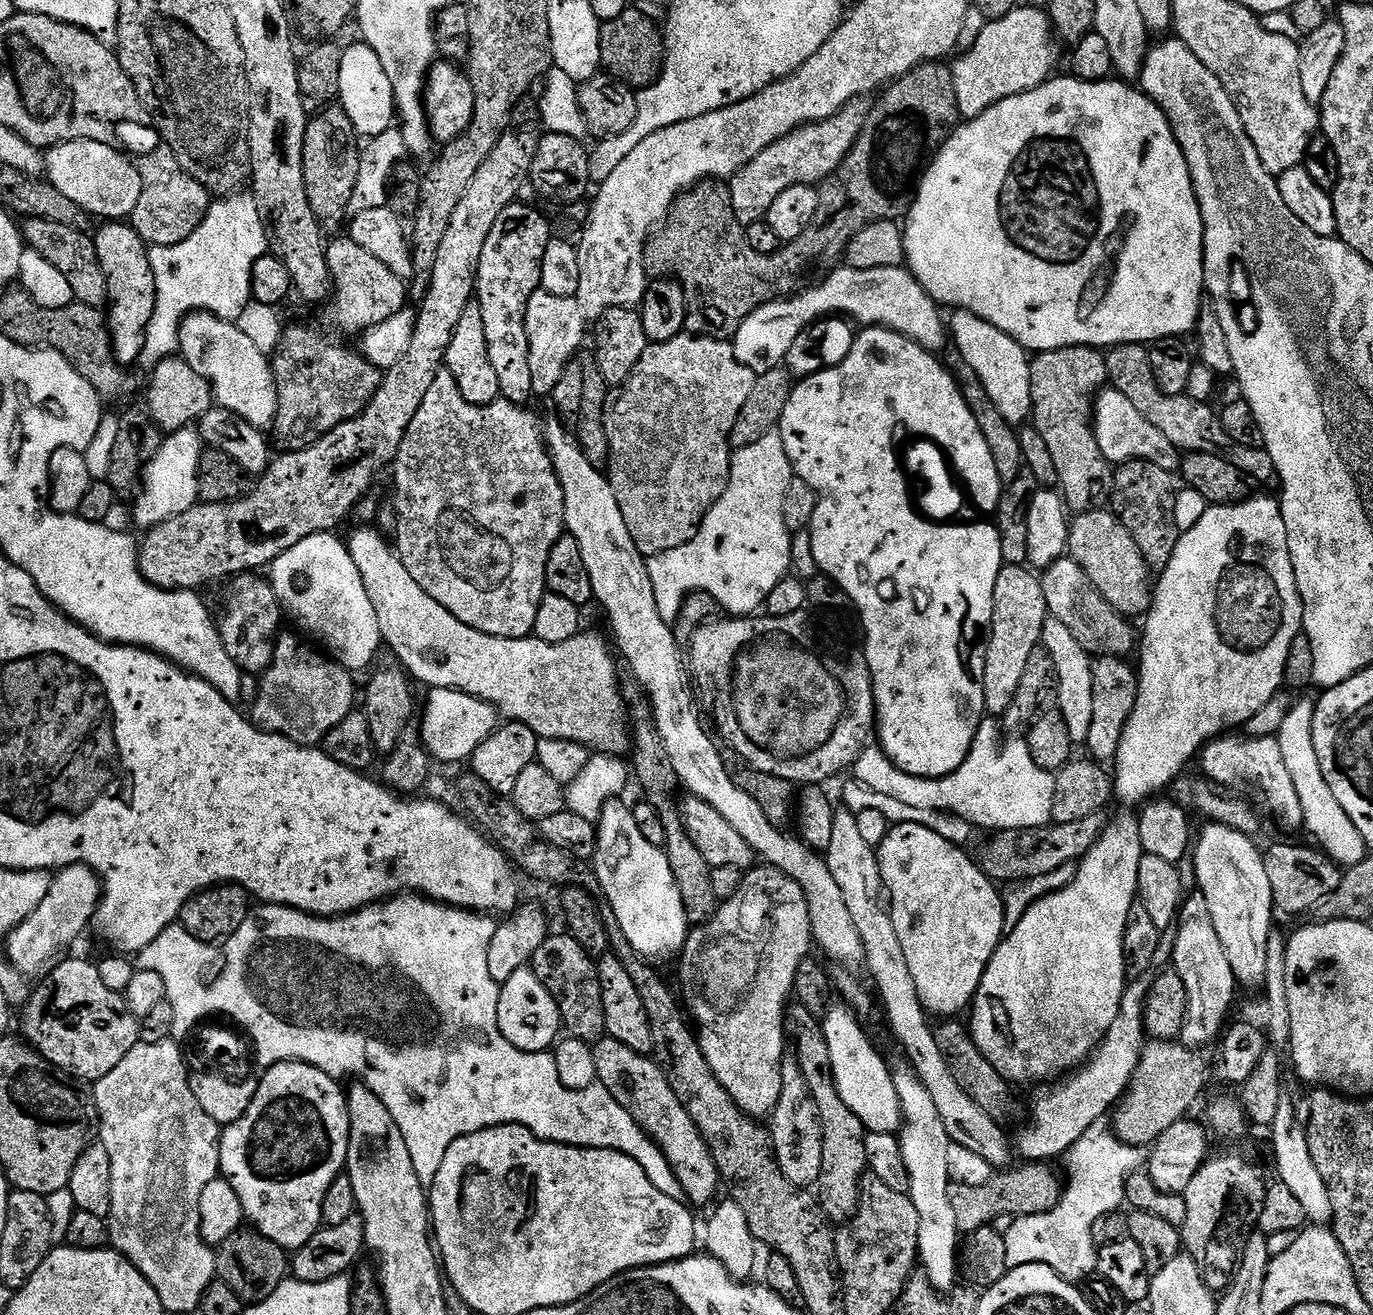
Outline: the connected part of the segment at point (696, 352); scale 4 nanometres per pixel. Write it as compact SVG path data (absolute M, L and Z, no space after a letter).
M681 334L670 342L661 344L649 344L648 349L642 354L641 361L635 366L633 373L626 378L620 387L613 387L608 393L608 401L604 403L604 425L606 426L606 438L610 442L610 454L606 475L614 494L618 498L618 510L622 510L622 518L626 518L626 526L634 538L634 546L646 558L662 554L666 550L678 550L678 546L686 546L698 534L706 514L726 494L730 482L730 466L732 465L732 431L734 422L738 422L738 414L742 414L742 406L746 406L746 398L750 390L754 390L754 382L757 373L742 366L734 354L731 343L724 338L710 336L694 336Z

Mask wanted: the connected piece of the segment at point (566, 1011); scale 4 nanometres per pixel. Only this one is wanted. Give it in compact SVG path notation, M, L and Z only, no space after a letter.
M549 934L538 946L530 965L533 974L546 986L560 1011L563 1031L571 1039L595 1042L605 1035L606 1010L602 1010L602 986L598 982L597 961L567 934Z

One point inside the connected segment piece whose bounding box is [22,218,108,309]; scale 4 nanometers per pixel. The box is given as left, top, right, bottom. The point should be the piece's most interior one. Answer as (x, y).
(73, 253)

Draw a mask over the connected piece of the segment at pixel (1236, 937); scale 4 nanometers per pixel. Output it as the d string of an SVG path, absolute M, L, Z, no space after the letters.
M1215 822L1205 825L1195 837L1194 855L1191 857L1196 867L1196 888L1206 898L1206 906L1210 906L1214 930L1218 930L1218 939L1222 941L1222 950L1226 950L1226 958L1230 958L1230 970L1234 970L1237 985L1249 984L1256 990L1263 989L1266 978L1266 942L1274 926L1274 905L1264 865L1264 852L1256 849L1257 841L1253 837L1237 828Z

